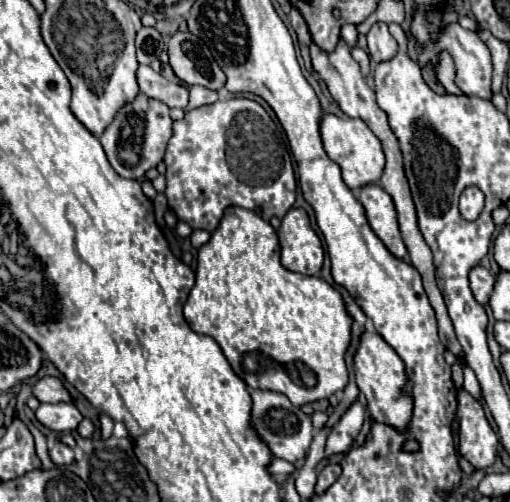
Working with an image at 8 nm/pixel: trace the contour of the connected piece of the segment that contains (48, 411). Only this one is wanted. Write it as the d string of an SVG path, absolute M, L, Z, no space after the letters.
M58 402L58 404L40 404L40 408L36 410L36 418L50 430L74 432L82 420L82 414L74 404Z

